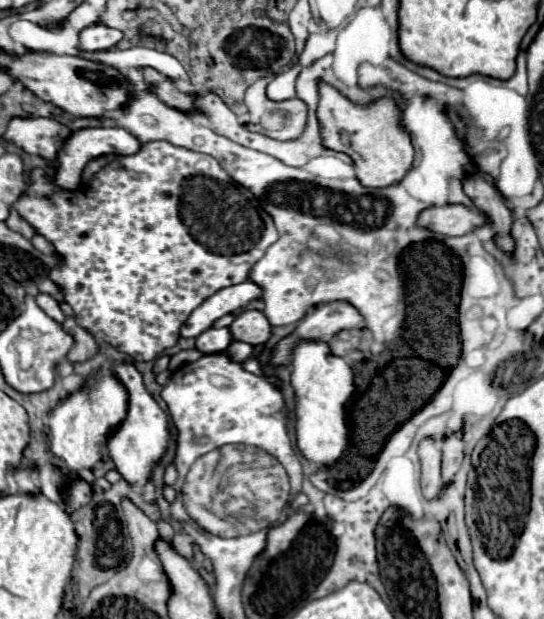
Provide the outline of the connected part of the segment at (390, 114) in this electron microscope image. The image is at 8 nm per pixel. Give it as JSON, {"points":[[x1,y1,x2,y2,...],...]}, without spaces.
{"points":[[319,81,317,119,323,147,349,155,355,163,355,177,363,183,363,187,389,187,391,183,401,181,411,169,411,137,401,123,401,107,391,97,357,105,333,85]]}

